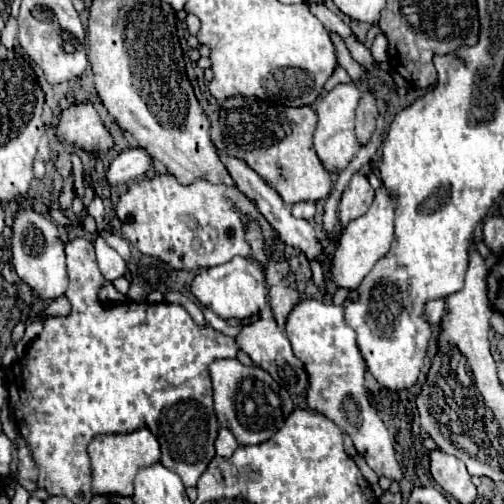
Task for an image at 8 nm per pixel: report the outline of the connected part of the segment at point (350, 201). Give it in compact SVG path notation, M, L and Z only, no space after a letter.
M354 174L348 188L342 194L340 208L338 208L338 218L340 218L342 228L346 228L346 224L350 220L366 214L366 210L372 204L372 194L374 194L374 190L372 190L370 182L366 180L366 176Z

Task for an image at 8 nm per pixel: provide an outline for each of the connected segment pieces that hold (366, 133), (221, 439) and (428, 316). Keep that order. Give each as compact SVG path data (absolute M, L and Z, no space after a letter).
M364 92L358 110L356 110L356 138L360 142L360 146L370 142L370 136L376 128L376 118L378 118L378 108L376 108L376 100L370 92Z
M220 428L218 436L216 436L216 454L228 458L228 456L232 456L234 448L238 448L238 442L236 442L234 434L228 428Z
M428 300L428 302L424 304L424 310L422 310L422 318L424 318L424 320L428 320L428 322L430 322L432 327L432 337L431 337L430 344L432 343L432 339L437 339L440 333L439 325L440 325L440 320L442 320L442 312L446 312L446 302L444 302L444 300Z

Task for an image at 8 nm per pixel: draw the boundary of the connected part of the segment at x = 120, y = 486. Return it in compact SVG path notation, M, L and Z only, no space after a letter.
M140 428L126 434L98 434L88 444L88 454L92 460L94 494L114 492L120 496L130 496L134 492L134 476L138 468L156 464L160 460L160 442L148 428Z

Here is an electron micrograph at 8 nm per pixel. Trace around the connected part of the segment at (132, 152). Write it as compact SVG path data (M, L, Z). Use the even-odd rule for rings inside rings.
M130 148L130 150L120 152L112 160L112 164L106 172L106 180L110 186L118 186L122 182L132 182L132 180L142 178L150 168L152 168L152 162L150 162L150 156L146 154L146 150Z

